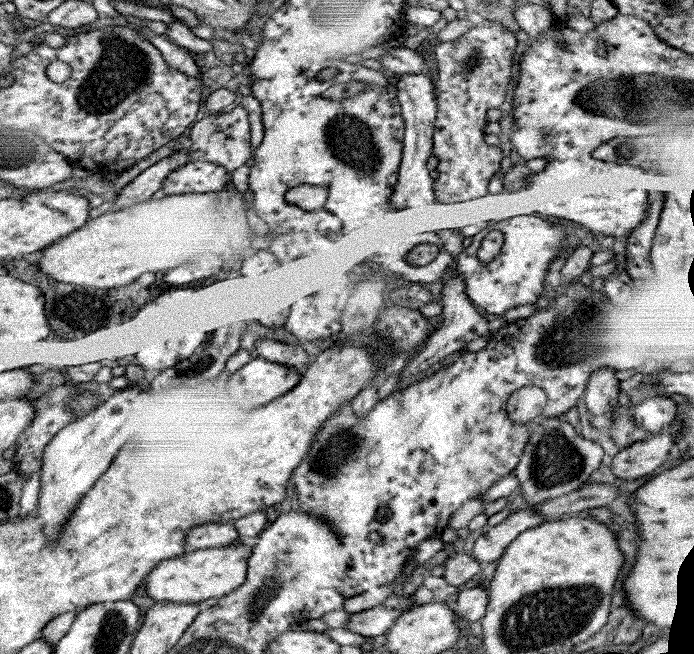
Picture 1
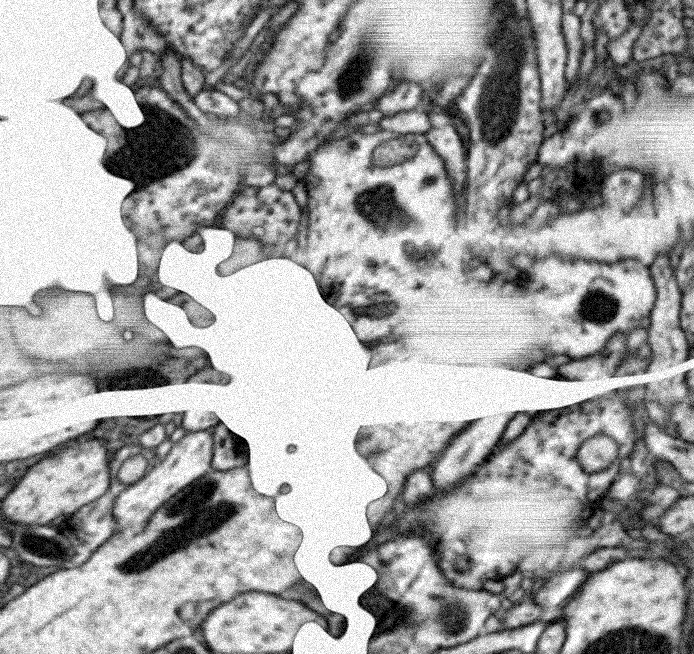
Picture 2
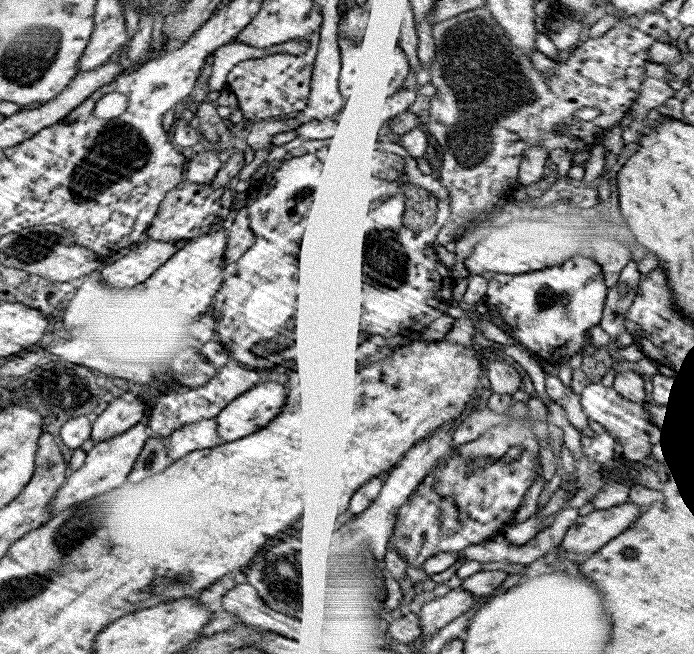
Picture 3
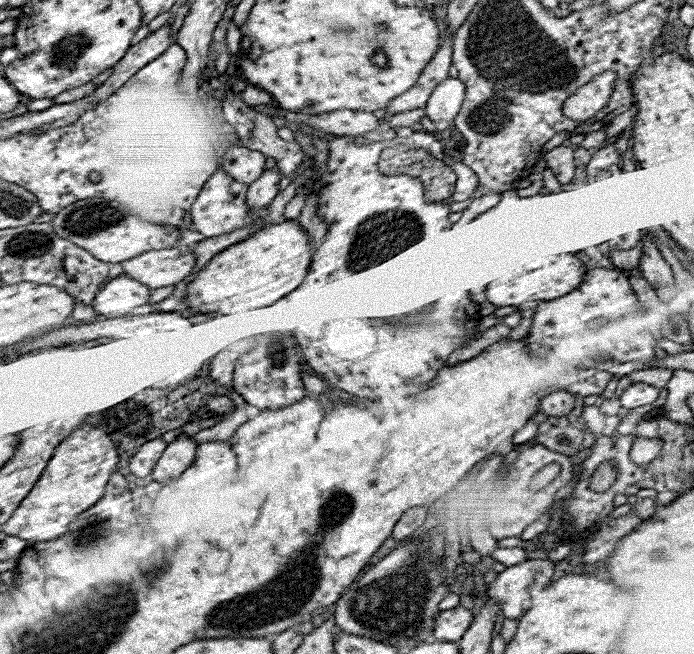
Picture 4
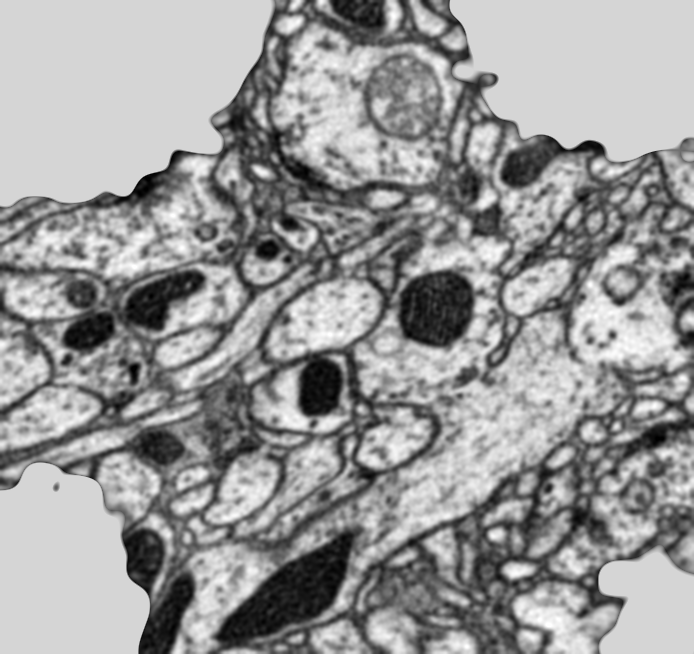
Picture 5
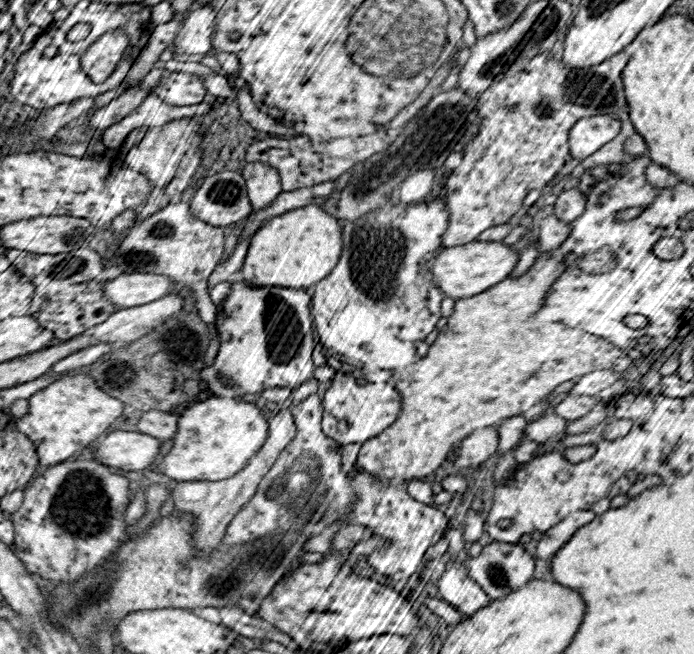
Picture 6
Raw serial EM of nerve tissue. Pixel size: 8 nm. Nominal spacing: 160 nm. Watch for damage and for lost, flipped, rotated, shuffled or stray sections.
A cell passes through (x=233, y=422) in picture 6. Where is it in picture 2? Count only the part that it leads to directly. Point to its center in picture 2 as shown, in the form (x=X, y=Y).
(x=190, y=458)

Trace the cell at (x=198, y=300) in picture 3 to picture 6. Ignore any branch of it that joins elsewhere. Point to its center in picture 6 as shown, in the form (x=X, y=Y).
(x=301, y=248)

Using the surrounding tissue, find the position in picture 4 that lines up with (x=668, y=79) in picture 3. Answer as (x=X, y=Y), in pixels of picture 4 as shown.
(x=676, y=31)

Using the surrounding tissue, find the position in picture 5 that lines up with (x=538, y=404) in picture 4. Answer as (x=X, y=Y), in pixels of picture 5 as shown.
(x=560, y=418)

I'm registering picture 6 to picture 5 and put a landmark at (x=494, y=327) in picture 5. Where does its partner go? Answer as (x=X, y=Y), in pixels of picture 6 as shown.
(x=437, y=301)

